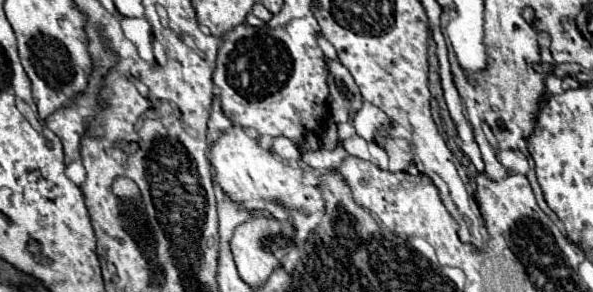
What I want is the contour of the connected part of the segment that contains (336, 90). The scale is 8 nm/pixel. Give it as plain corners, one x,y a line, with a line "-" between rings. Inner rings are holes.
325,58
325,62
327,62
327,86
329,86
329,96
327,96
329,116
333,120
339,118
353,120
363,104
361,92
351,72
339,60

